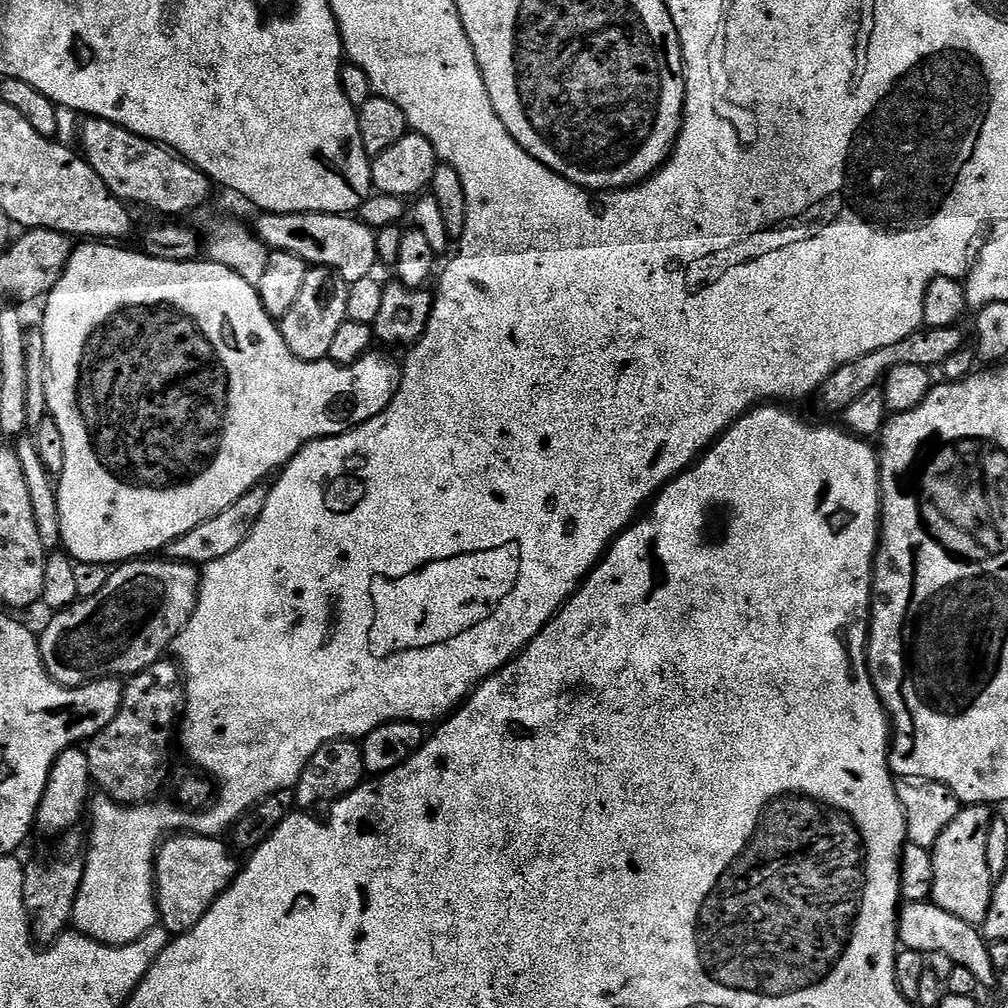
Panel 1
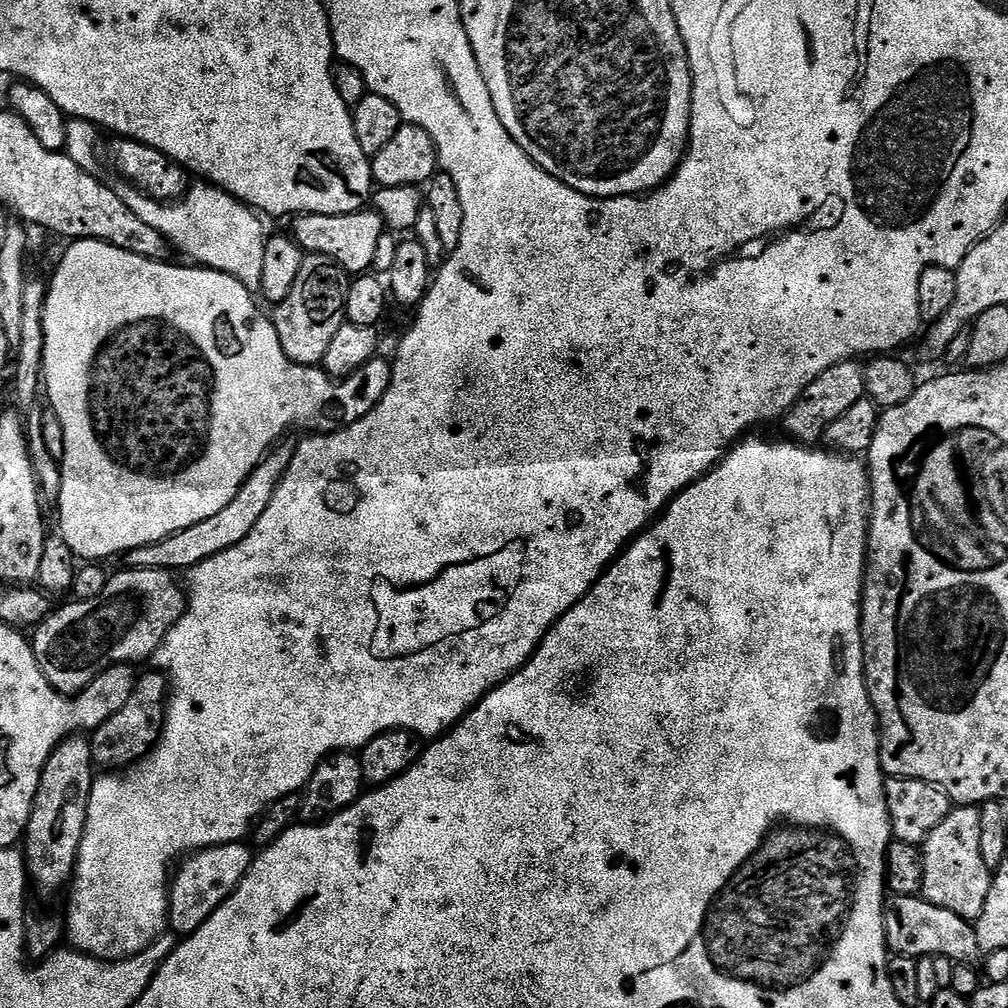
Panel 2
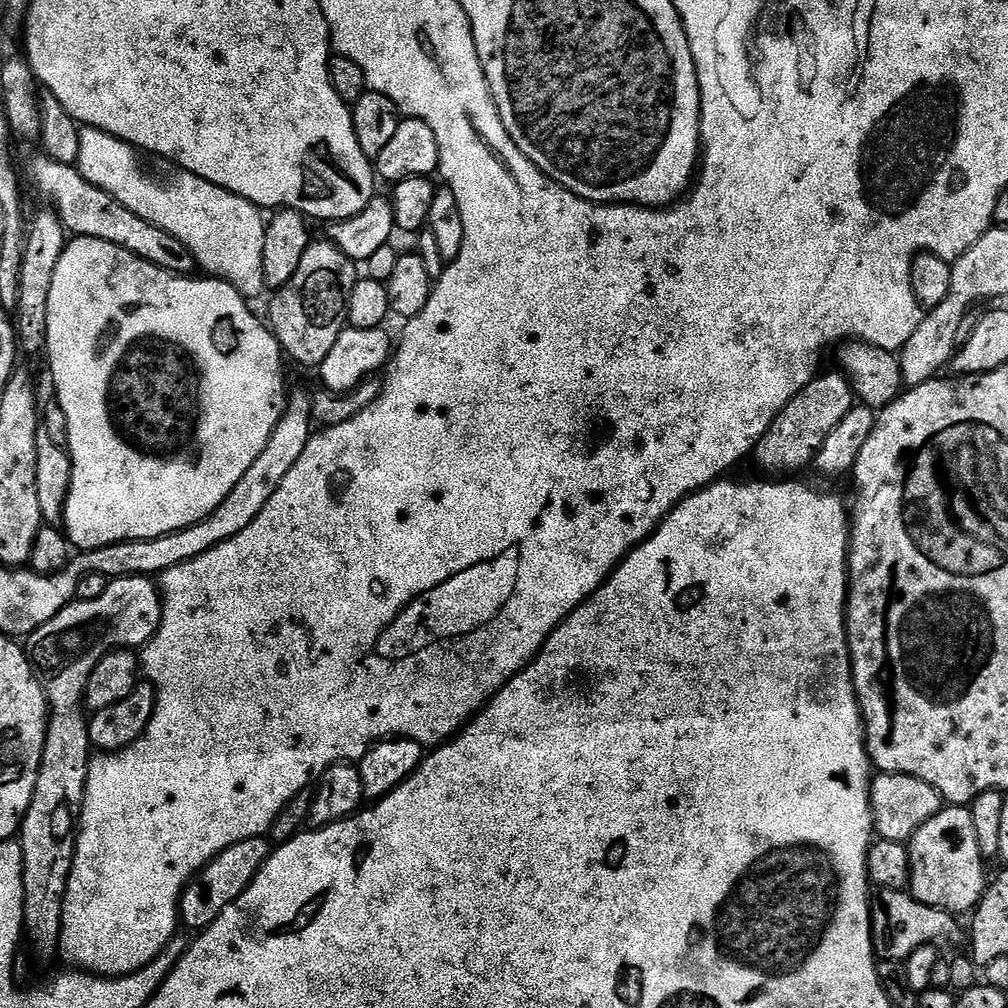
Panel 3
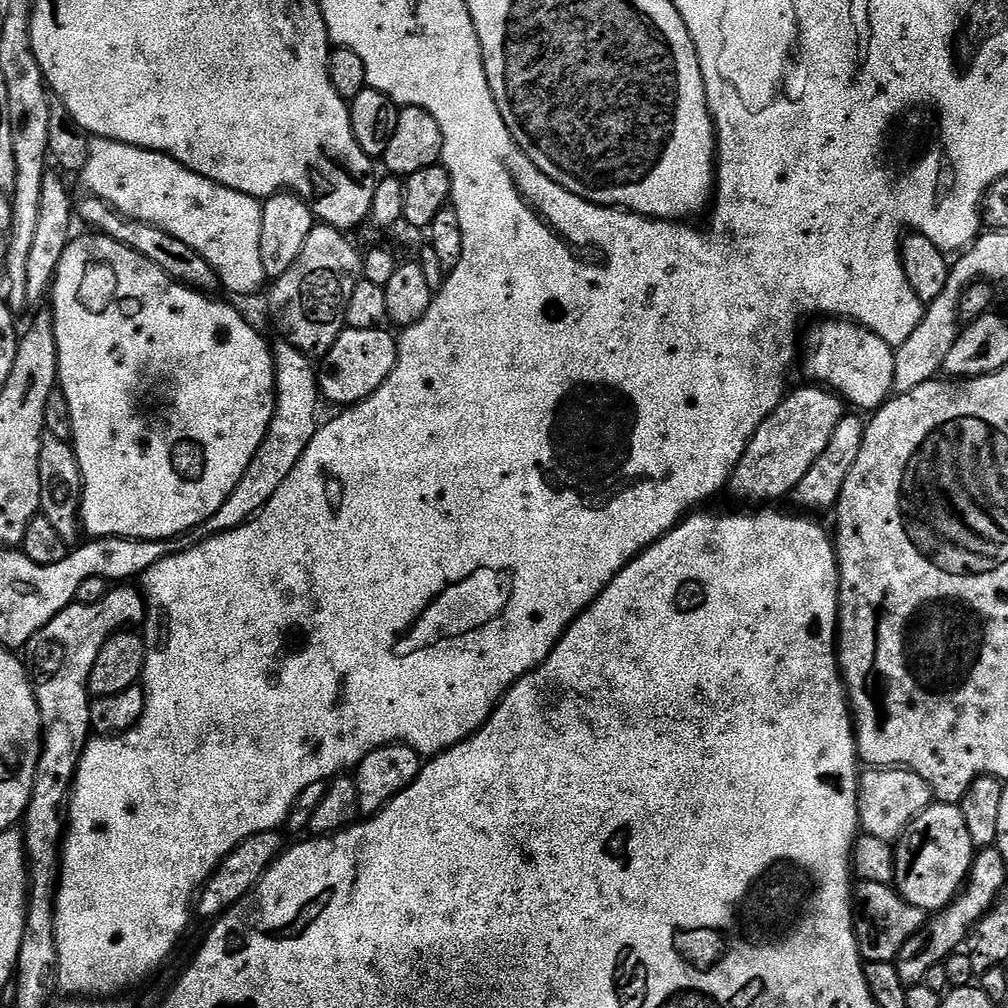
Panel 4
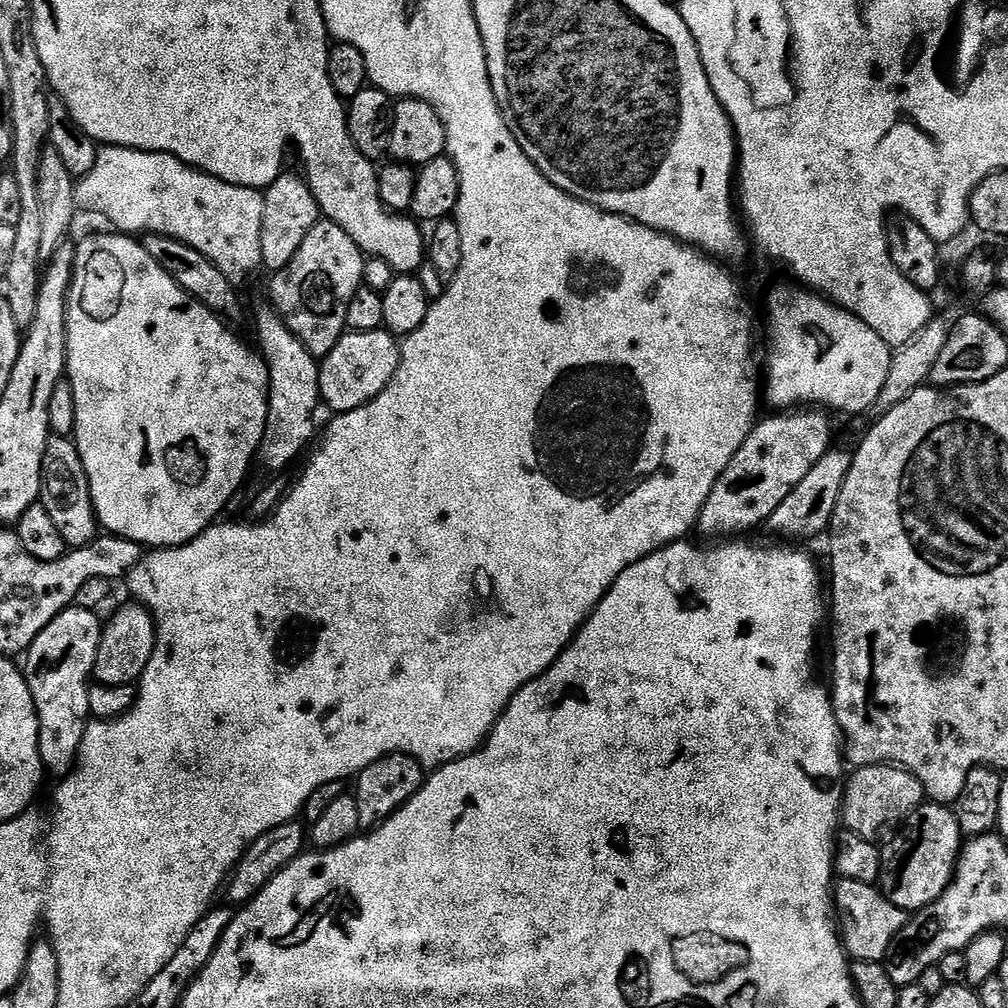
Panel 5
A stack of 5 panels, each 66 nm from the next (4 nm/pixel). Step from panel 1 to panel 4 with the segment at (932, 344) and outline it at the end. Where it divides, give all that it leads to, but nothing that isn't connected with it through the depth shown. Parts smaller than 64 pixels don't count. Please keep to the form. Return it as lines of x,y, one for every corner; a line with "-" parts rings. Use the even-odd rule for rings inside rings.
808,386
789,391
774,414
758,426
754,438
746,446
742,458
732,471
730,492
740,500
753,500
760,506
763,500
780,500
796,489
806,478
806,470
830,446
830,438
838,422
846,414
846,404
837,393
824,386

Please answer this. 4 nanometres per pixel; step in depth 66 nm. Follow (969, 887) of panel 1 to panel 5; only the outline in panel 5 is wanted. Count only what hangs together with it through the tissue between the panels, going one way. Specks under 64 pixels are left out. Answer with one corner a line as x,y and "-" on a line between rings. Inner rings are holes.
925,802
914,814
915,820
916,833
912,836
912,849
905,854
904,861
897,868
887,869
887,879
882,884
887,900
894,902
894,906
906,914
921,912
949,888
956,874
956,864
960,861
960,849
966,840
951,807

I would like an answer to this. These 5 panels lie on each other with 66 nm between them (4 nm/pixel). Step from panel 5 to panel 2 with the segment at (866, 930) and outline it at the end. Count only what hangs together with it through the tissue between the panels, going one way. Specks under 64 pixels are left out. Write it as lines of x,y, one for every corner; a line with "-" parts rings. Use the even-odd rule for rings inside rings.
889,895
884,905
884,929
889,953
917,958
945,956
955,965
981,963
982,953
973,921
964,920
942,906
934,906
919,895

